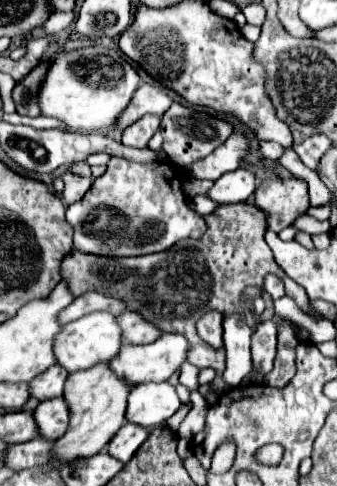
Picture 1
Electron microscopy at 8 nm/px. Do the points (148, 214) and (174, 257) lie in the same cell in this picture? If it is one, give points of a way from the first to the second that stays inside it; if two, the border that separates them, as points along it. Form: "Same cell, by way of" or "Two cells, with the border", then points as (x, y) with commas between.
Two cells, with the border (110, 257), (126, 258), (159, 253), (170, 249), (178, 241), (189, 238), (199, 239), (207, 229), (203, 216)

